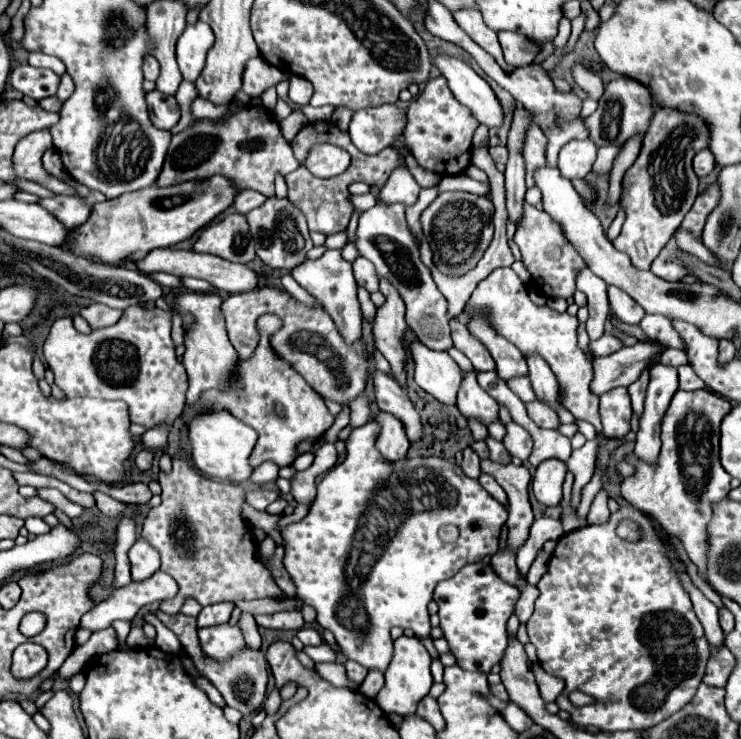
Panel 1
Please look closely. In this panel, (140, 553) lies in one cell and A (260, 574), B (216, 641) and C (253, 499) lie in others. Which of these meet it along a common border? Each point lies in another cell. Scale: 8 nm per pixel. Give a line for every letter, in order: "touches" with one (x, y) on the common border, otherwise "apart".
A: touches (153, 546)
B: apart
C: apart

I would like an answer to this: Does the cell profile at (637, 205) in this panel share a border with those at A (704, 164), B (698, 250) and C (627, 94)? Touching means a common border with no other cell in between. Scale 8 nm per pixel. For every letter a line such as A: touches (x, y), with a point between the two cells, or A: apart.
A: touches (692, 161)
B: touches (674, 231)
C: touches (648, 123)

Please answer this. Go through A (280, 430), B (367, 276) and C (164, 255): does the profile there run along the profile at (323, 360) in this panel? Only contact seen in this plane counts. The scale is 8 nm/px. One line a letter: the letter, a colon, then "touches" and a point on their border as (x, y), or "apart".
A: touches (294, 370)
B: apart
C: touches (242, 291)

